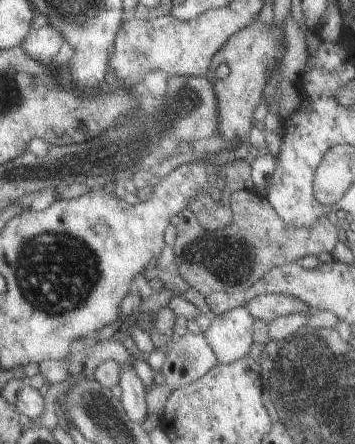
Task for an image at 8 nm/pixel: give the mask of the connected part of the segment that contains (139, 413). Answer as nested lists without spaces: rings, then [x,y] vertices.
[[[125,362],[120,366],[118,388],[121,392],[118,400],[125,416],[132,422],[141,424],[141,420],[146,416],[146,392],[130,363]]]

